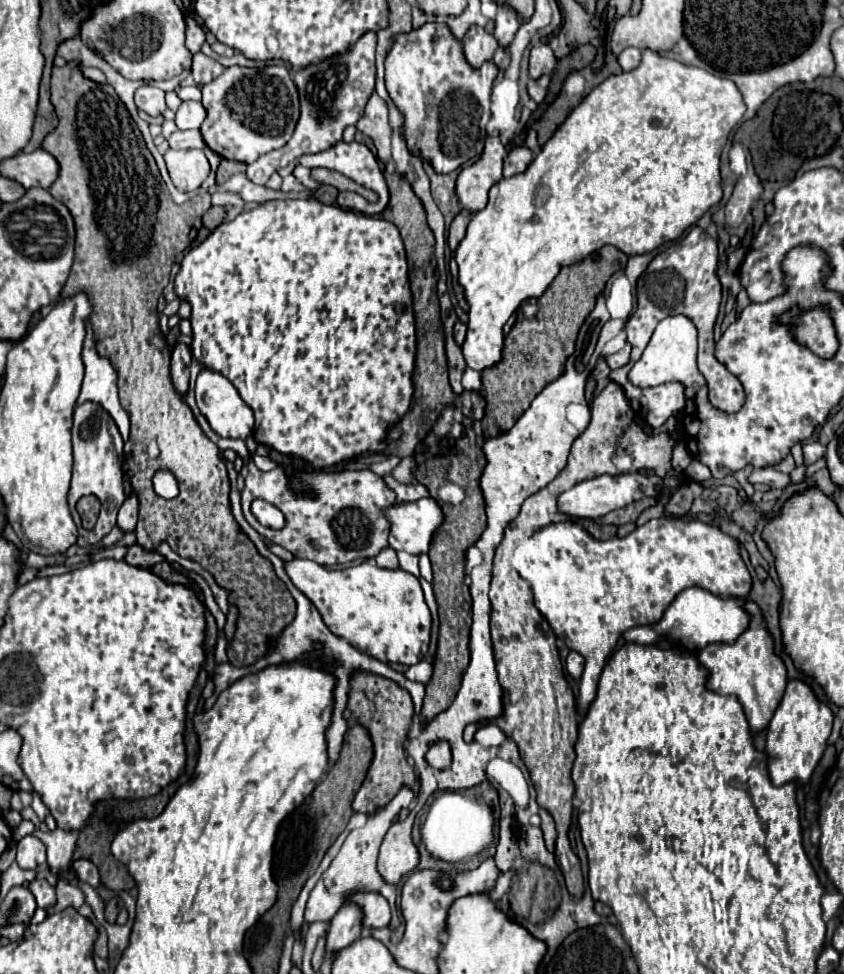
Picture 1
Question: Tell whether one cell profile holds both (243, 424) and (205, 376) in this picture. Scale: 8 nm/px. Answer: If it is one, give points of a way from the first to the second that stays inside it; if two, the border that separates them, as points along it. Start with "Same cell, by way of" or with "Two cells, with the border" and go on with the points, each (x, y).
Same cell, by way of (231, 422), (232, 396)

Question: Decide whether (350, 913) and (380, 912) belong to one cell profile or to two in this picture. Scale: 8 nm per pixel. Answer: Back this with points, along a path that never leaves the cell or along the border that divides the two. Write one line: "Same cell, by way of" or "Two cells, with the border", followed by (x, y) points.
Two cells, with the border (348, 902), (356, 902), (357, 904), (360, 904), (360, 907), (363, 907), (364, 926)

